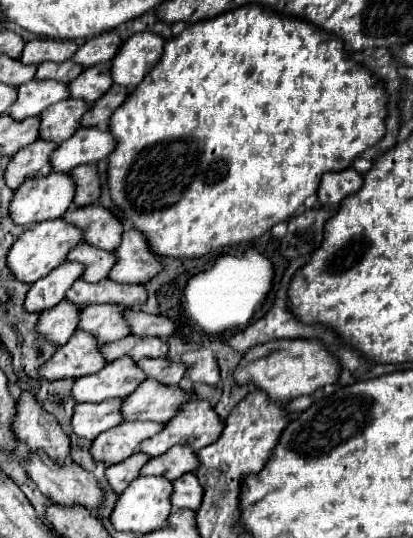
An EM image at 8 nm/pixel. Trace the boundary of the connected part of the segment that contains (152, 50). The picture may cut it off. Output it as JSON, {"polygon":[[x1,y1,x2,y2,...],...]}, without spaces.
{"polygon":[[135,33,133,37,129,37,127,41,123,41,123,45,119,47,119,53,111,59,111,77,115,85,123,85,125,89,135,89,143,77,155,67,155,63,159,61,161,53,163,53,163,37,153,35,153,33]]}

